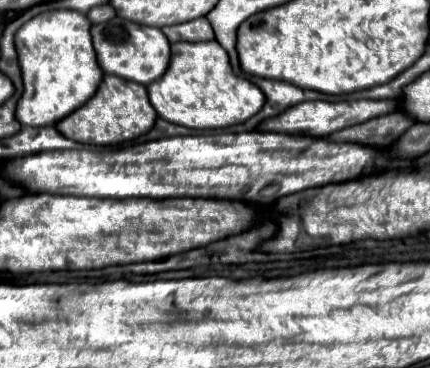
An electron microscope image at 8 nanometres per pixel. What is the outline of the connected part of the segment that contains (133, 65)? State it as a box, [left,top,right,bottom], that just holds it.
[91,16,171,86]

